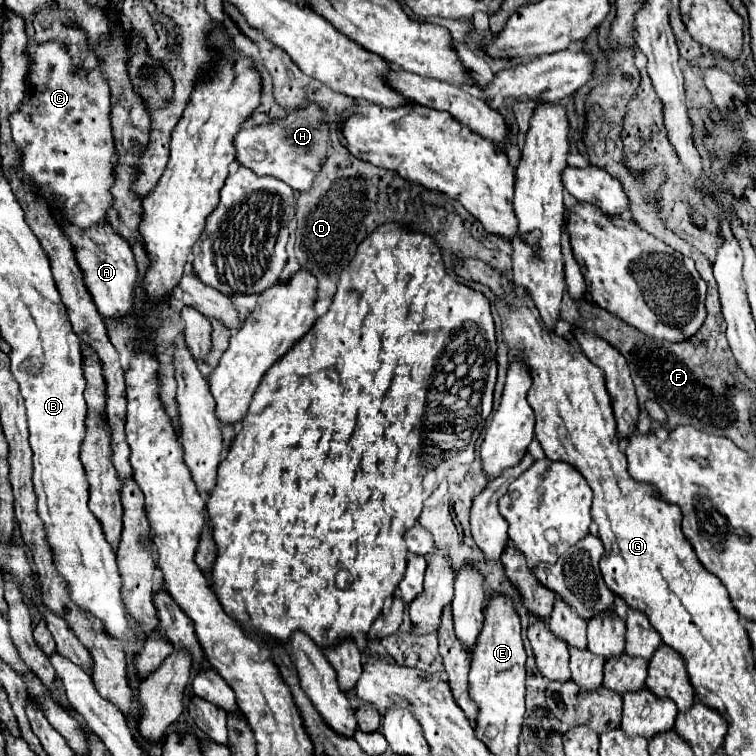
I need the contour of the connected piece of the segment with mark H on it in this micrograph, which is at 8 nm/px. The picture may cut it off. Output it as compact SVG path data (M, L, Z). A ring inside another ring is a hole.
M307 105L305 109L291 111L285 119L265 123L259 127L243 125L235 137L235 159L239 165L249 167L255 175L269 175L281 179L295 191L307 191L313 185L315 175L329 151L329 133L321 119L325 113L317 105Z

